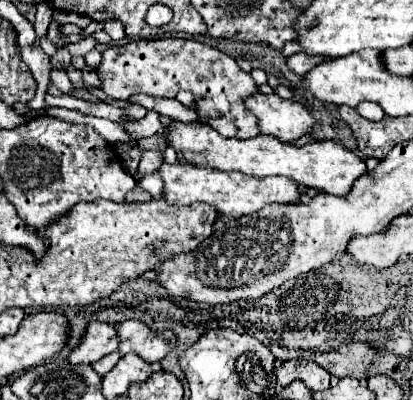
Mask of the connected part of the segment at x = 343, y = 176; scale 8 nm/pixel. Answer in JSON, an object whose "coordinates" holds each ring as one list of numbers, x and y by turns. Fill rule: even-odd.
{"coordinates":[[174,122,168,130,168,144,176,148,176,152,184,152,186,162,196,166,210,166,220,170,236,170,254,178,266,178,266,176,288,176,296,180,302,186,316,188,320,192,346,196,362,174,366,174,366,164,360,156,346,150,344,146,336,142,308,142,306,146,294,146,278,142,272,136,256,136,250,140,238,140,238,138,222,138,214,128,206,124,182,124]]}

